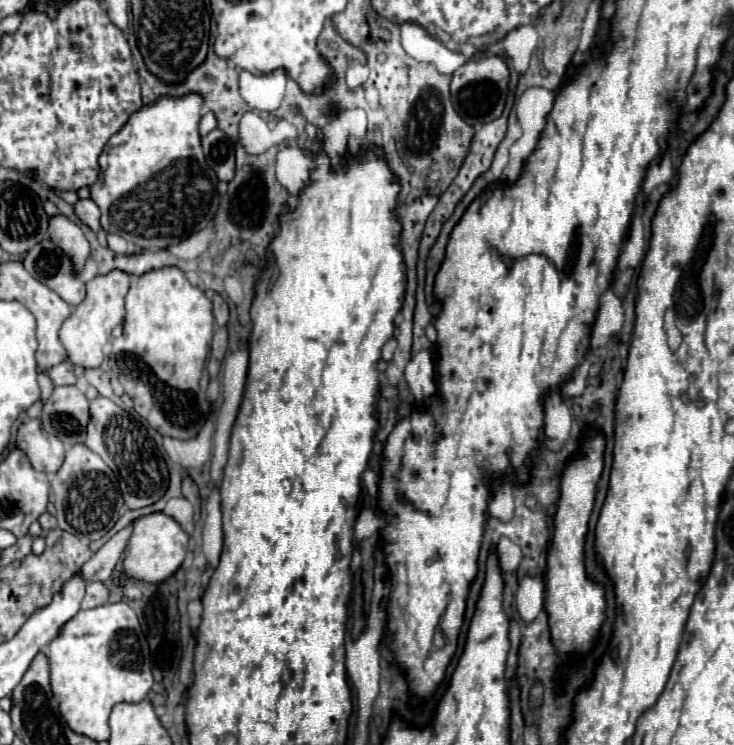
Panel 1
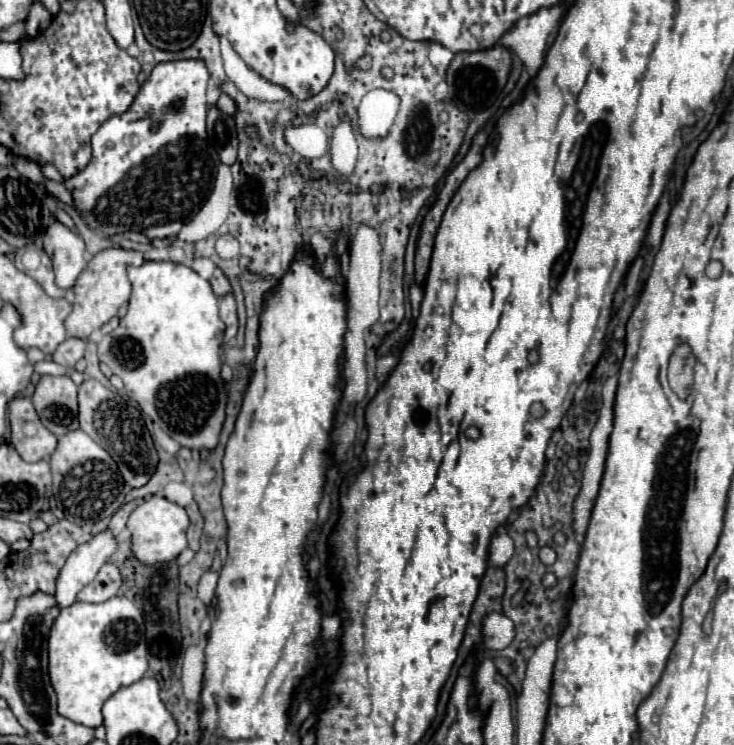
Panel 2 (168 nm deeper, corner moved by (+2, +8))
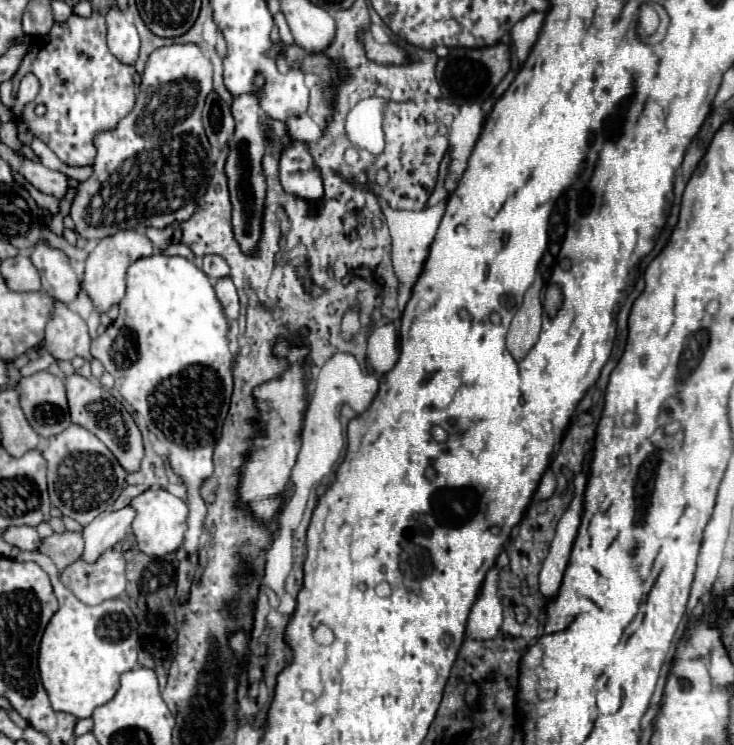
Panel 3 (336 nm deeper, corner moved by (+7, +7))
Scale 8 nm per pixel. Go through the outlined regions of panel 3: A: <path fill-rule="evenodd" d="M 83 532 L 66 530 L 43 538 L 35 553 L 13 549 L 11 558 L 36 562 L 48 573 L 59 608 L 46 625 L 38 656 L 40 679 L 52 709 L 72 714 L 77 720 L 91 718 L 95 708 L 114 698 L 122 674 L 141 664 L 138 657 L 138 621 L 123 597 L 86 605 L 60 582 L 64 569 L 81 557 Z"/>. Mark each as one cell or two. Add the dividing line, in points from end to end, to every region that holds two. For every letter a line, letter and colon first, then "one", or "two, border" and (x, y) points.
A: two, border (36, 552), (44, 553), (55, 565), (56, 571), (59, 574)

